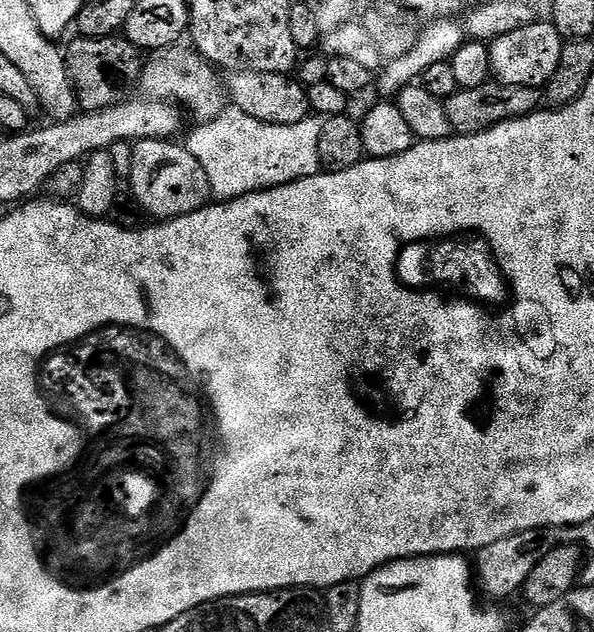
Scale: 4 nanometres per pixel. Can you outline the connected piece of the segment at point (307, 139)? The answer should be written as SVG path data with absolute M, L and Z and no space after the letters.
M226 108L213 122L197 124L192 128L187 148L191 156L203 164L210 191L218 199L241 198L244 194L270 190L322 173L319 160L321 122L316 117L304 118L299 124L280 126L263 124L263 120L247 116L247 112Z

